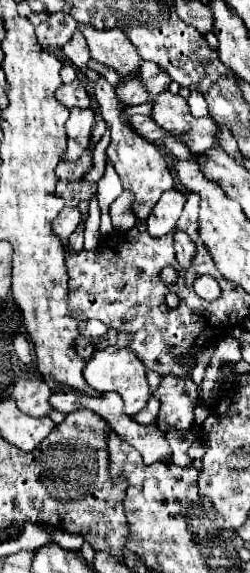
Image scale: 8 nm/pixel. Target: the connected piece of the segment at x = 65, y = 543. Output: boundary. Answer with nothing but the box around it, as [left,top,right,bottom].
[54,531,84,550]

